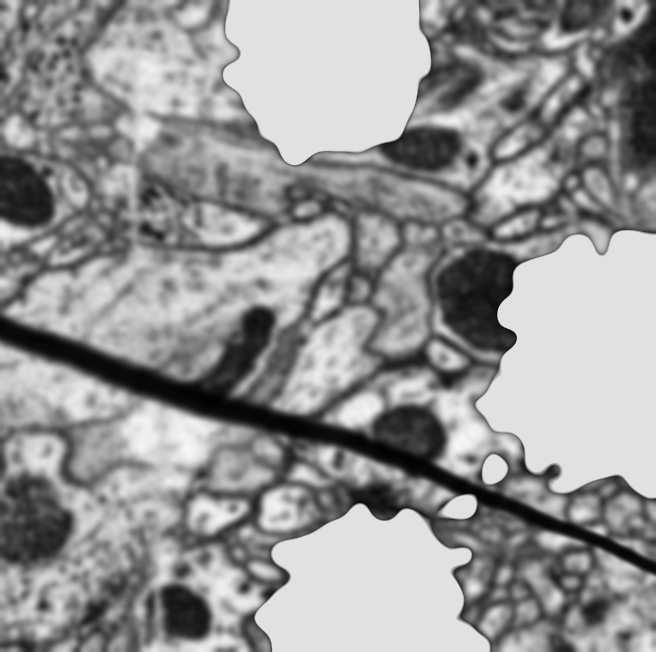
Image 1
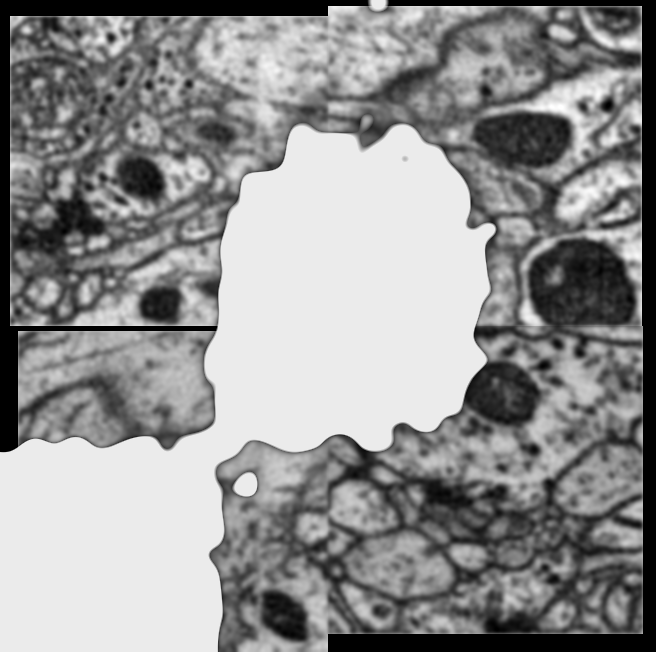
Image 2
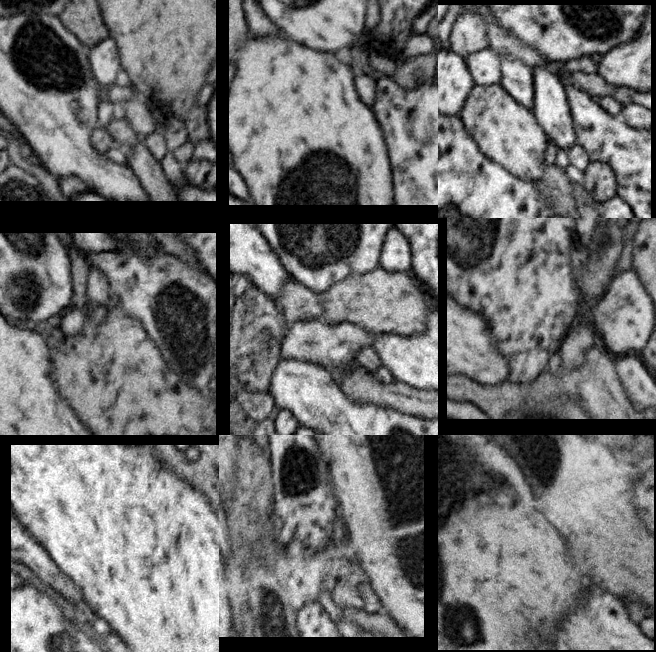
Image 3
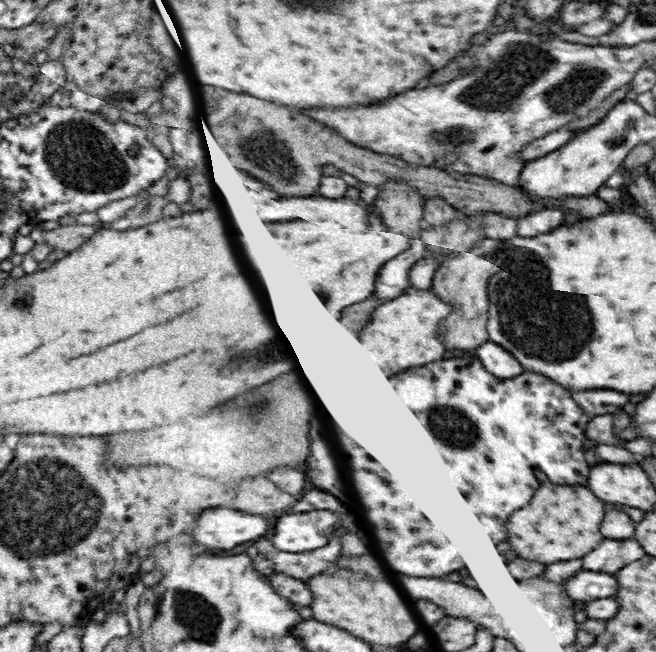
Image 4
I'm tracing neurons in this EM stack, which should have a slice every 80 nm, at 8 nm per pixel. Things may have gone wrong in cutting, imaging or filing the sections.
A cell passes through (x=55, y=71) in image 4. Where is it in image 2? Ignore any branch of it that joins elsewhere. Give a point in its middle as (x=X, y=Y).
(x=140, y=130)

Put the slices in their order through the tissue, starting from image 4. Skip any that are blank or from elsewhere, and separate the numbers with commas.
4, 1, 2, 3

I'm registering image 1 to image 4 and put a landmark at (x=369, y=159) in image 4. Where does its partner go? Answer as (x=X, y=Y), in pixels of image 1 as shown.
(x=344, y=175)

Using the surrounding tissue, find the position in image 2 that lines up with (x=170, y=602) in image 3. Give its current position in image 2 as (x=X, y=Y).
(x=299, y=29)

